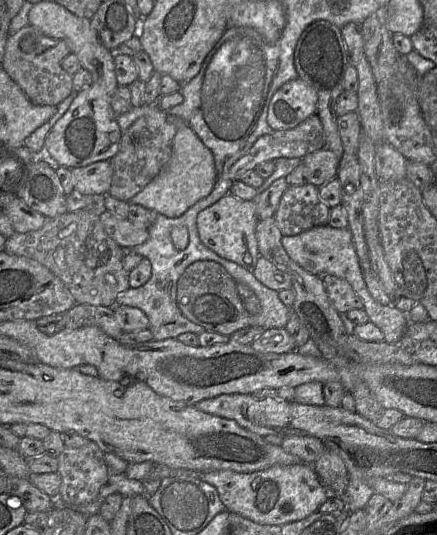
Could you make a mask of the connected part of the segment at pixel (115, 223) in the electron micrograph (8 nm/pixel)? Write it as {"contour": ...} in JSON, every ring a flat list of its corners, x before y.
{"contour":[[103,210,99,218,106,234,125,251,132,250,148,239,148,227,139,227,129,219,121,219,108,210]]}

